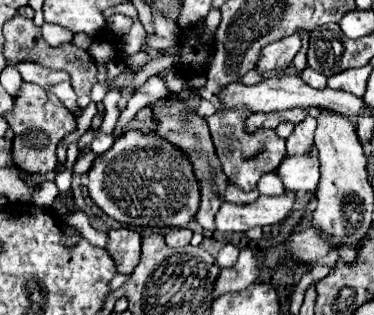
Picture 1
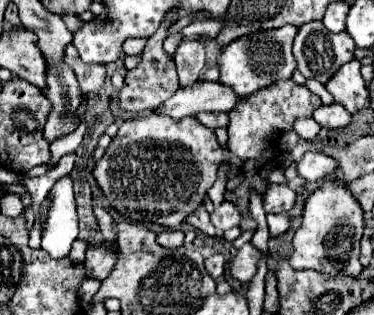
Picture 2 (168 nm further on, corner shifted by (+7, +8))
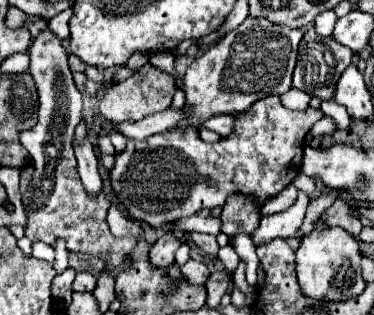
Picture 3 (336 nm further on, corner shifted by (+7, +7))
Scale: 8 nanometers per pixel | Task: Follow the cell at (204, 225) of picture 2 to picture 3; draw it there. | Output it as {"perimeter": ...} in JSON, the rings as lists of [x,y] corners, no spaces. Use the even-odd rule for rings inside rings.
{"perimeter":[[[193,233],[193,235],[191,235],[191,239],[193,239],[193,243],[195,243],[199,249],[203,249],[207,255],[217,255],[219,245],[217,245],[217,241],[215,241],[215,237],[213,237],[213,235]]]}

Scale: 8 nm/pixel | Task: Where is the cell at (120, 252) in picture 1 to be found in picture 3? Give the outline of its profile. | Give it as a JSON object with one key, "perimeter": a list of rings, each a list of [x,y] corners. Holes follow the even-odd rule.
{"perimeter":[[[77,273],[75,275],[75,281],[73,281],[73,287],[71,287],[73,291],[79,291],[79,293],[83,293],[83,291],[93,291],[95,289],[95,277],[91,275],[91,273]]]}

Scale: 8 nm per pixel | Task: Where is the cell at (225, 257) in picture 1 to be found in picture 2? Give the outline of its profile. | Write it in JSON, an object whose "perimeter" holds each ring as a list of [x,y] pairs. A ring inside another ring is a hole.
{"perimeter":[[[213,254],[213,256],[209,256],[209,258],[205,260],[207,272],[209,272],[215,280],[223,278],[223,274],[225,274],[225,264],[227,264],[227,260],[225,260],[223,254]]]}

